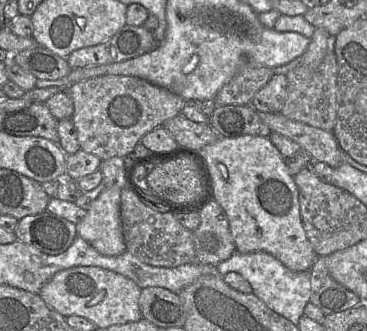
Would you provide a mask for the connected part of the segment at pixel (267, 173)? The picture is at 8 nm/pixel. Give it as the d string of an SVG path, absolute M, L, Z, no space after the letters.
M253 135L219 137L216 142L200 150L207 161L213 180L214 200L222 207L228 218L236 252L243 254L266 252L292 271L310 270L317 254L302 225L298 188L280 151L269 137Z

